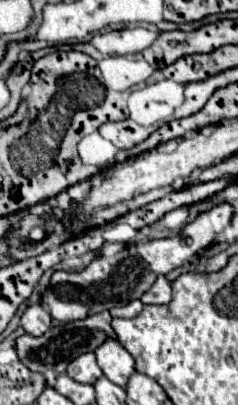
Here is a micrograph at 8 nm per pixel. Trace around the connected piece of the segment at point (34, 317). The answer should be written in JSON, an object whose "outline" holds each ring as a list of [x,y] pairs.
{"outline":[[[31,304],[21,314],[21,326],[31,336],[41,336],[51,326],[51,316],[41,304]]]}

